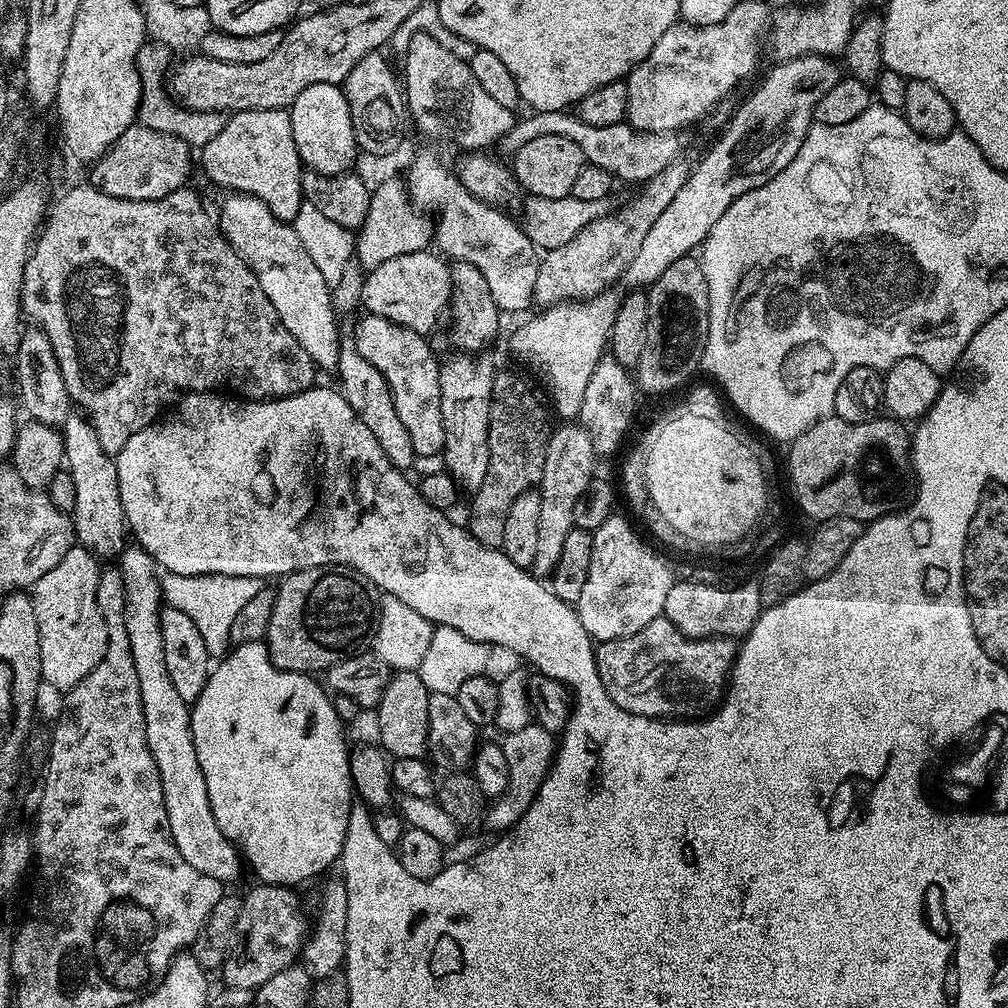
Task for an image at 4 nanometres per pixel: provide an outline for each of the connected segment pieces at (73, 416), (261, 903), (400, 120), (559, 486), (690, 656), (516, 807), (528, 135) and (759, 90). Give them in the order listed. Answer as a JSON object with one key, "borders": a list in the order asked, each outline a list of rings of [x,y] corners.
{"borders":[[[[71,412],[62,426],[64,459],[74,482],[74,510],[71,512],[77,543],[100,558],[118,556],[128,539],[127,520],[118,494],[116,461],[102,450],[93,426],[81,413]]],[[[257,883],[255,887],[248,893],[243,893],[234,933],[235,954],[229,954],[222,965],[223,983],[230,987],[255,990],[270,982],[270,978],[274,978],[278,970],[286,970],[297,963],[310,931],[309,921],[296,916],[296,896],[291,887],[261,883]]],[[[379,51],[366,54],[354,70],[343,82],[344,97],[350,106],[350,118],[354,126],[356,135],[356,147],[361,153],[369,152],[372,156],[388,156],[391,152],[396,152],[400,148],[400,143],[404,140],[404,116],[406,120],[406,97],[402,91],[401,81],[392,73],[392,68],[388,65],[388,60]]],[[[564,422],[561,428],[548,437],[548,449],[544,459],[542,478],[538,485],[542,510],[538,517],[538,551],[534,554],[531,571],[544,578],[554,570],[562,546],[566,542],[566,534],[576,523],[576,507],[588,491],[588,485],[594,479],[592,471],[596,468],[598,457],[590,442],[590,434],[579,422]]],[[[663,615],[642,626],[638,634],[605,640],[595,649],[602,686],[622,710],[657,720],[683,720],[703,713],[703,708],[711,709],[723,697],[738,644],[726,636],[690,640]]],[[[535,722],[527,724],[522,730],[507,733],[503,739],[502,747],[506,754],[506,766],[508,767],[508,785],[502,795],[495,797],[486,808],[488,824],[496,831],[496,834],[503,834],[513,828],[522,818],[522,814],[530,810],[540,784],[546,778],[558,751],[558,744],[553,733],[547,732],[541,724]]],[[[544,111],[529,113],[524,120],[515,121],[510,131],[505,132],[498,142],[498,148],[513,155],[533,138],[545,134],[557,134],[558,137],[570,138],[582,150],[585,161],[611,173],[617,181],[629,180],[641,185],[654,178],[654,174],[662,174],[666,166],[677,163],[680,156],[680,136],[675,132],[638,132],[631,124],[614,123],[612,126],[591,126],[569,111]]],[[[799,56],[773,63],[764,81],[741,102],[720,140],[713,142],[712,149],[697,162],[696,168],[694,164],[686,186],[674,194],[674,202],[658,214],[658,222],[654,222],[646,238],[642,238],[638,254],[634,254],[622,277],[629,289],[643,289],[662,278],[663,272],[678,262],[678,258],[695,253],[710,234],[714,222],[726,214],[734,201],[770,182],[774,174],[794,162],[794,154],[798,154],[814,123],[812,115],[818,98],[842,79],[841,69],[838,64],[836,69],[836,64],[835,59],[827,56]]]]}

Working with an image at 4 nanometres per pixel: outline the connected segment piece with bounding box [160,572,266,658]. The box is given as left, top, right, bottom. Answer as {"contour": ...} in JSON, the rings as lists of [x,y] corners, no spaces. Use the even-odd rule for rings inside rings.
{"contour":[[[164,572],[160,576],[160,595],[163,603],[174,610],[182,610],[198,626],[202,642],[206,642],[209,657],[220,658],[229,651],[230,626],[234,618],[258,590],[266,587],[258,576],[231,576],[230,574],[209,574],[208,576],[187,576]]]}

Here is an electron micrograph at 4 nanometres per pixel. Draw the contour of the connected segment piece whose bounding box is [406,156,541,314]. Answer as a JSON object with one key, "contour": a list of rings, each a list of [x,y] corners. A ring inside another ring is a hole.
{"contour":[[[436,156],[418,157],[413,162],[412,169],[408,174],[406,173],[406,183],[408,198],[417,209],[437,208],[440,211],[440,221],[437,219],[434,224],[435,247],[445,257],[450,256],[451,261],[461,260],[473,264],[478,270],[478,274],[482,274],[482,278],[486,278],[486,283],[490,286],[490,294],[494,294],[494,302],[500,308],[501,313],[524,312],[528,307],[533,307],[534,282],[538,282],[541,257],[538,255],[536,245],[530,242],[523,227],[517,221],[515,224],[511,220],[513,218],[511,215],[505,214],[501,209],[484,204],[478,198],[470,195],[461,182],[456,179],[453,169],[448,164],[444,165]]]}

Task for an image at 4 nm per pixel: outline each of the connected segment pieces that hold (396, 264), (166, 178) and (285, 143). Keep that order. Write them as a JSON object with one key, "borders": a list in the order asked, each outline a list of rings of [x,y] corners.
{"borders":[[[[425,250],[400,254],[371,269],[364,280],[364,289],[360,292],[368,307],[365,309],[371,315],[381,316],[415,332],[428,334],[435,326],[436,319],[443,312],[445,315],[452,298],[452,274],[449,265],[444,265],[443,262],[445,263],[435,251]]],[[[134,122],[113,142],[105,156],[91,165],[91,183],[102,194],[127,200],[157,200],[166,198],[174,190],[189,183],[193,149],[174,134],[150,130],[145,124]]],[[[275,108],[274,110],[246,110],[245,112],[237,112],[229,115],[224,121],[222,130],[218,130],[218,134],[214,134],[214,138],[210,138],[210,142],[204,145],[202,155],[204,155],[204,172],[218,187],[228,188],[224,190],[227,190],[229,193],[244,192],[248,196],[258,198],[270,208],[279,220],[287,220],[289,222],[295,221],[300,205],[305,203],[305,198],[302,194],[302,182],[300,181],[300,173],[302,171],[300,155],[294,146],[294,126],[292,125],[291,111],[283,108]]]]}

